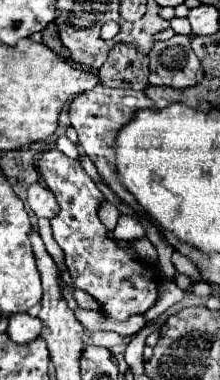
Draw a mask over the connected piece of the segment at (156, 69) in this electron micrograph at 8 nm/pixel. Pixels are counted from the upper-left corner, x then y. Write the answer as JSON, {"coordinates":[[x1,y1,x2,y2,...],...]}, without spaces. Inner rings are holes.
{"coordinates":[[175,35,169,41,155,43,149,59,149,85,187,89,203,79,203,67,191,51,191,37]]}

